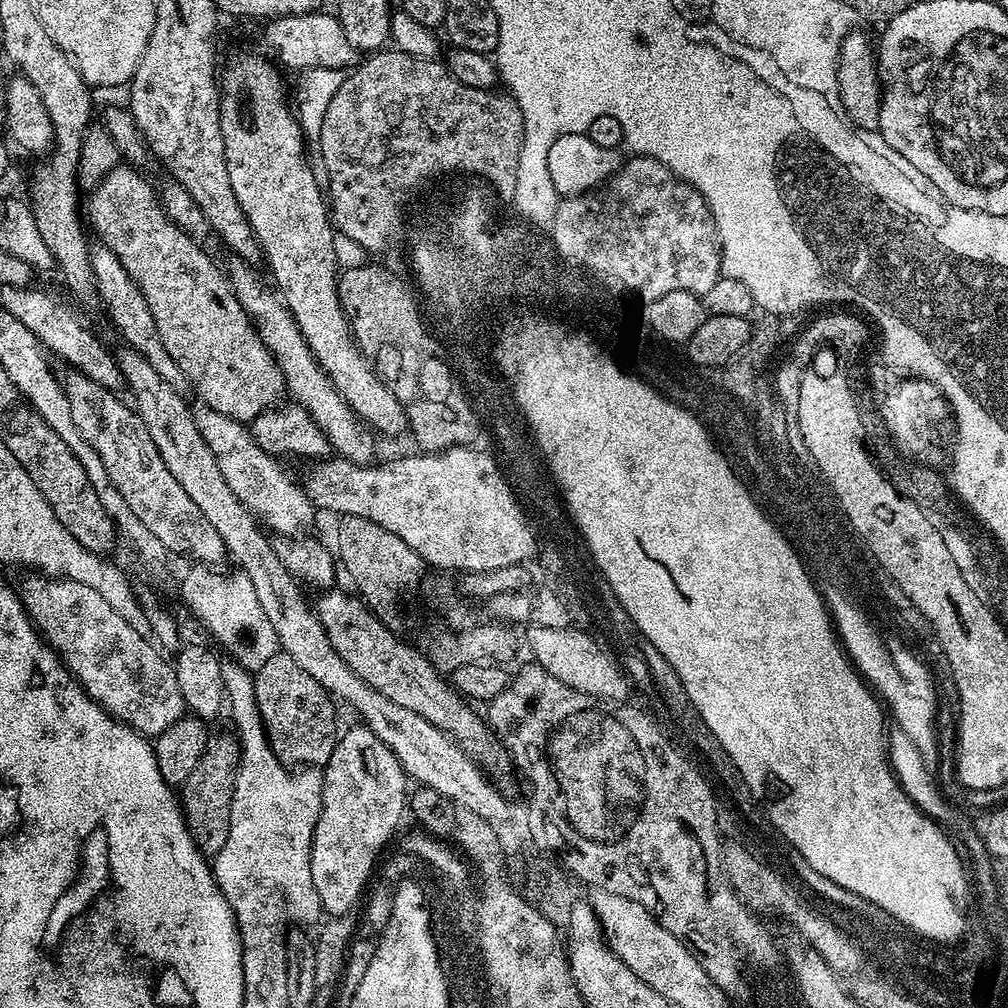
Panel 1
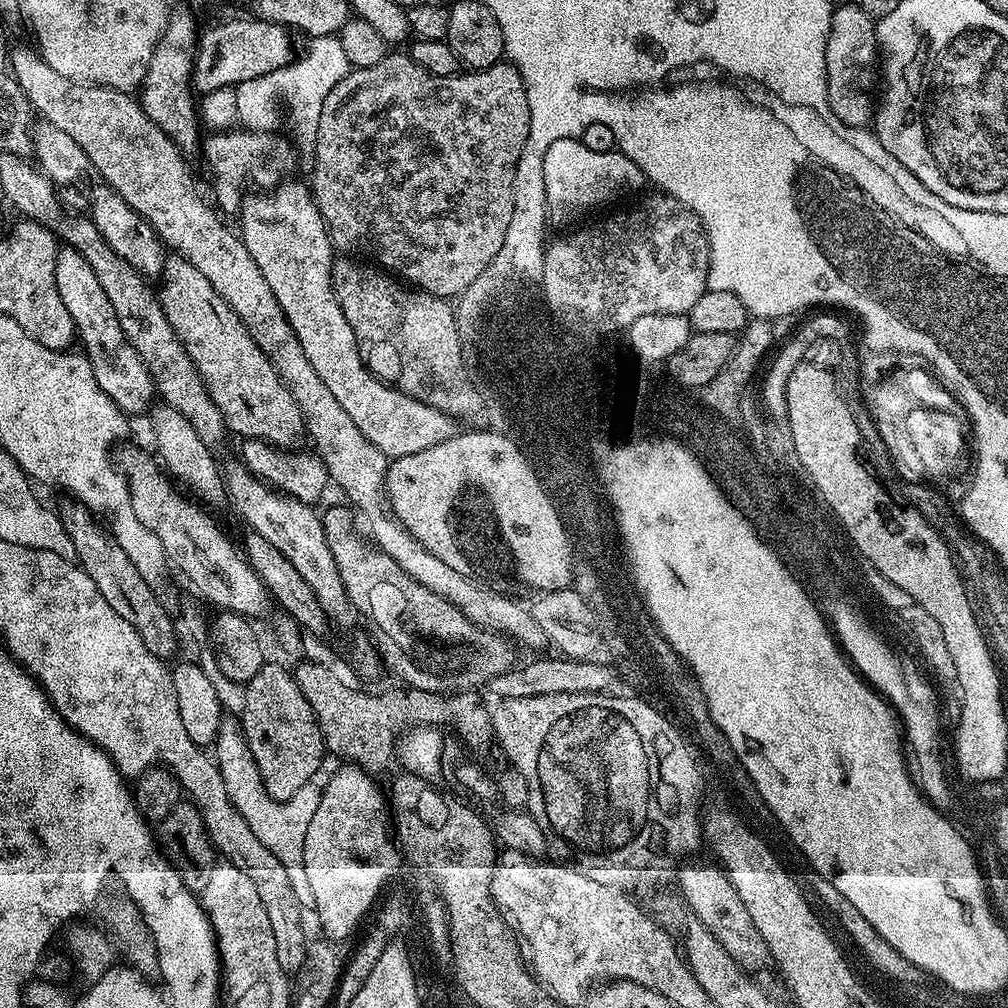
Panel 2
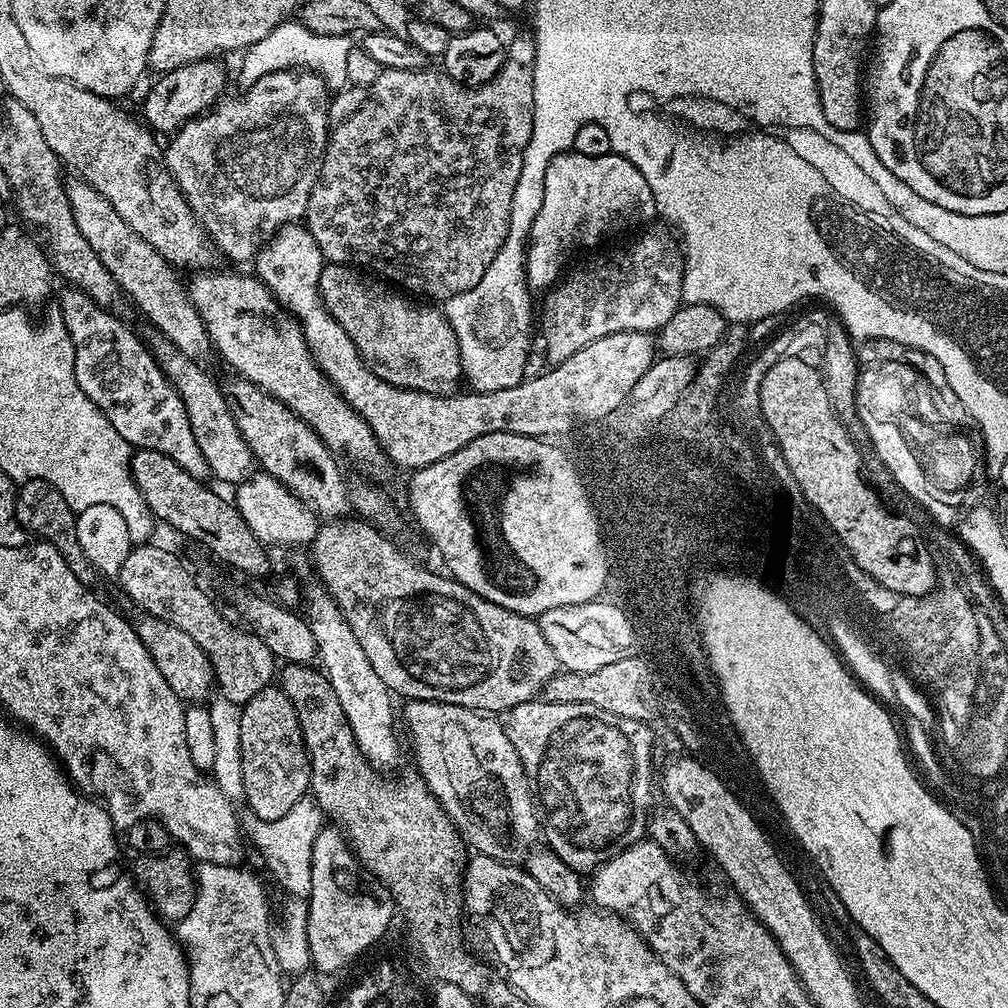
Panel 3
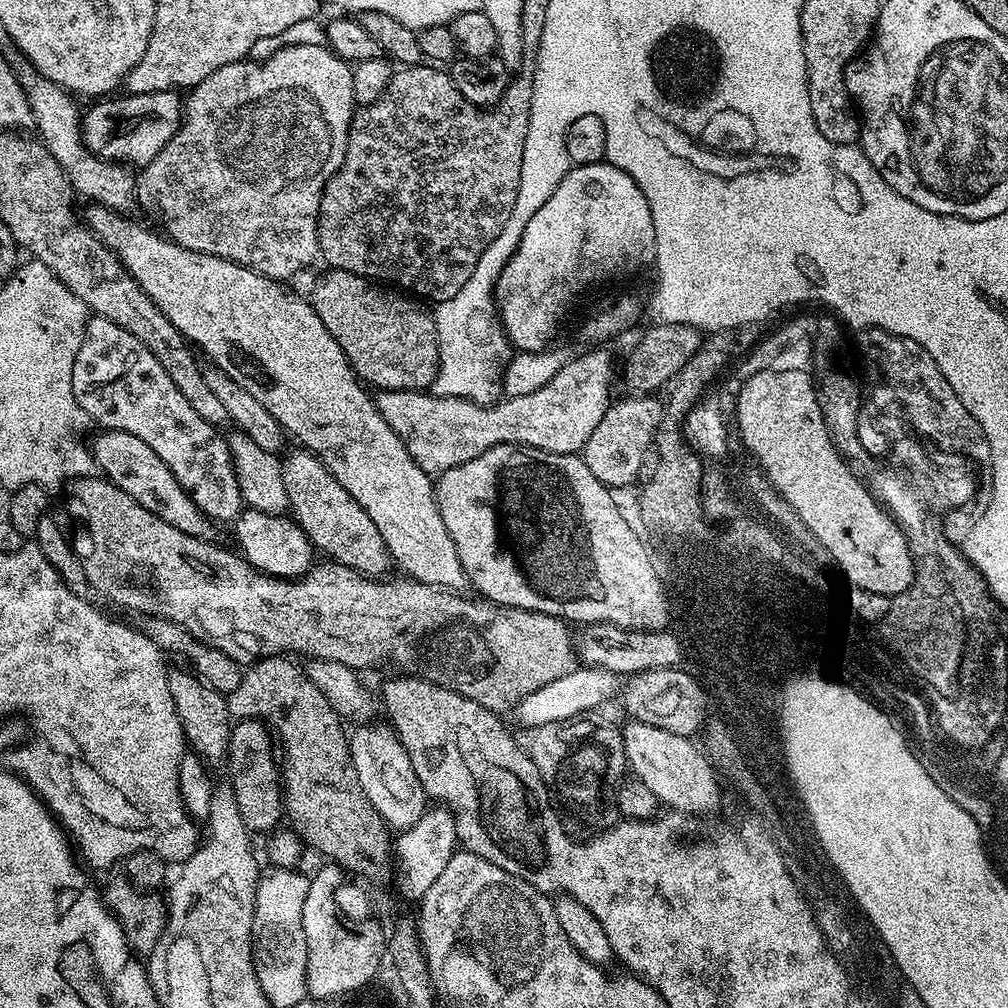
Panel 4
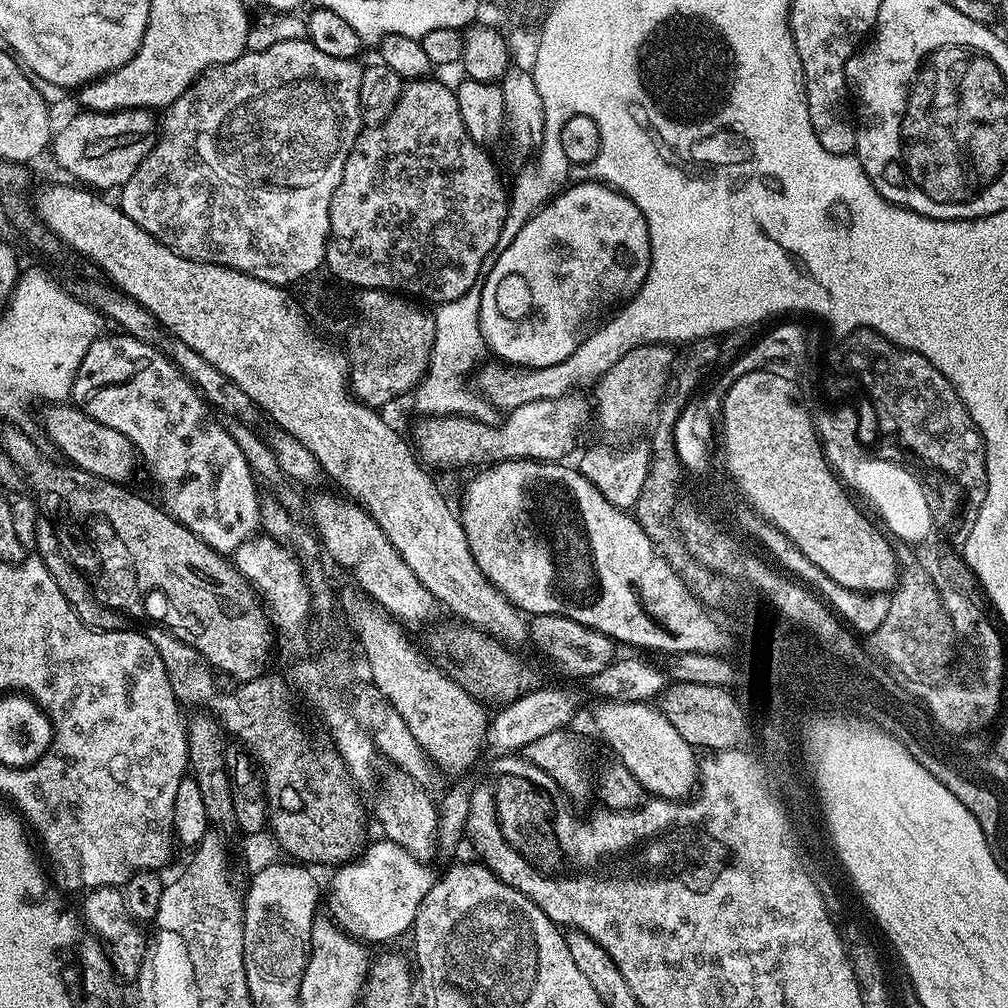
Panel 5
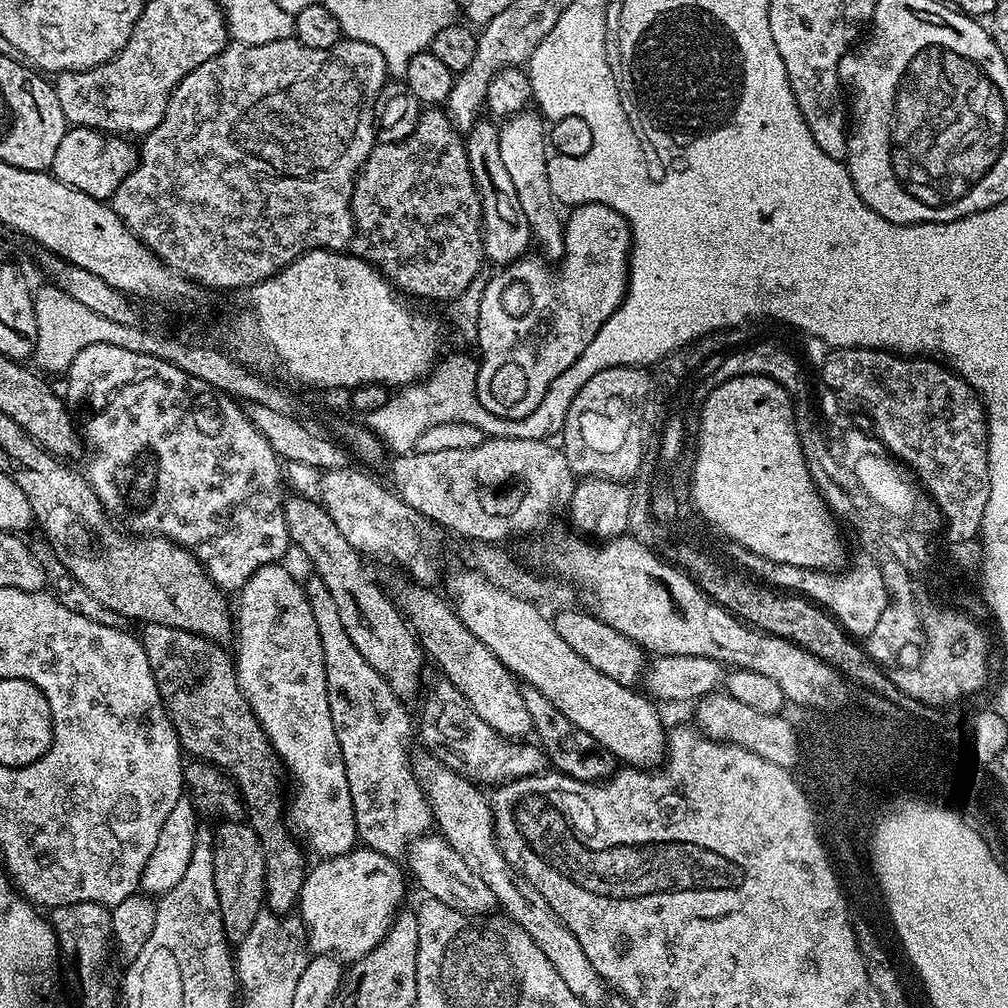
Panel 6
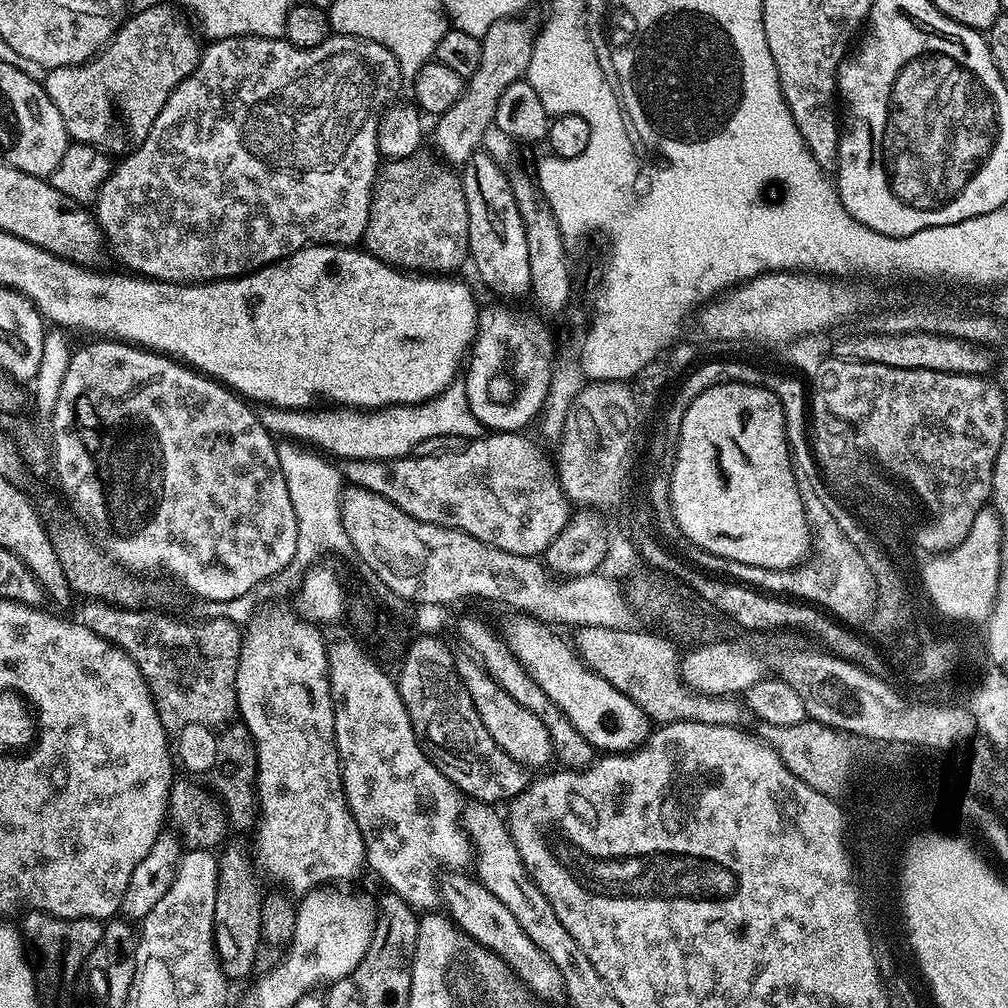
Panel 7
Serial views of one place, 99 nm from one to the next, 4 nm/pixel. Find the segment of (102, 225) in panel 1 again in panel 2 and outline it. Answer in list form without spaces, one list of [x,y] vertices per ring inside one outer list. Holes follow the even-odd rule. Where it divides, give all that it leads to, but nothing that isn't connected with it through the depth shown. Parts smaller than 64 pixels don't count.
[[[172,254],[167,257],[166,271],[163,273],[162,281],[164,285],[161,286],[160,292],[158,288],[158,299],[160,304],[164,307],[164,313],[166,318],[170,322],[170,326],[174,330],[174,334],[178,334],[178,338],[182,342],[182,346],[186,346],[186,354],[190,354],[190,358],[194,362],[194,366],[198,366],[198,374],[202,374],[204,379],[204,385],[206,386],[208,393],[214,398],[214,404],[218,406],[218,410],[222,410],[222,418],[229,433],[237,432],[240,438],[244,440],[265,440],[267,444],[275,444],[277,448],[283,448],[285,450],[291,449],[292,444],[301,435],[305,435],[306,427],[304,425],[304,418],[300,413],[300,410],[294,398],[290,394],[290,390],[286,390],[286,386],[278,378],[278,374],[274,370],[274,366],[266,358],[266,354],[261,348],[254,342],[254,338],[248,333],[248,327],[238,318],[238,314],[234,314],[234,310],[228,306],[226,301],[218,294],[218,290],[214,290],[214,286],[210,286],[210,281],[202,274],[198,274],[198,270],[194,265],[188,261],[182,259],[180,256]]]

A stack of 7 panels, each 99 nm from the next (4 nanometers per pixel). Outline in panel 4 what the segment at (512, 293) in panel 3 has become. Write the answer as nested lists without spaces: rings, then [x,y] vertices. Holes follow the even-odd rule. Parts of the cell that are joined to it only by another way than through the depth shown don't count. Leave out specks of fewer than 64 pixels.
[[[530,106],[530,126],[526,130],[526,147],[522,150],[522,176],[518,178],[518,198],[514,198],[514,210],[502,226],[502,234],[482,250],[482,258],[474,266],[474,274],[466,278],[466,286],[454,294],[454,298],[439,301],[435,305],[434,315],[436,317],[436,333],[438,334],[438,350],[440,351],[440,369],[434,378],[431,386],[431,393],[434,396],[449,396],[450,398],[462,398],[475,404],[495,404],[501,399],[501,376],[508,361],[514,355],[514,349],[508,342],[508,335],[504,333],[504,327],[500,325],[500,317],[496,307],[496,283],[514,250],[520,245],[522,230],[530,222],[532,210],[538,206],[538,200],[550,198],[554,190],[558,190],[558,182],[562,182],[564,175],[568,173],[570,161],[566,154],[566,130],[560,128],[560,120],[556,116],[536,116],[536,108]]]

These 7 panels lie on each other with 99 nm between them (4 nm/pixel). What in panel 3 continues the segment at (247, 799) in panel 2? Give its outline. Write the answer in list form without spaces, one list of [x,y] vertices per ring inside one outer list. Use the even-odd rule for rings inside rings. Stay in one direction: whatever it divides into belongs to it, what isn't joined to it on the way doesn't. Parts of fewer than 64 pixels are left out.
[[[307,796],[296,802],[282,818],[266,820],[249,815],[244,822],[247,833],[248,830],[252,833],[255,844],[264,854],[269,868],[276,874],[279,882],[290,888],[300,900],[306,900],[313,890],[313,844],[323,827],[322,819],[324,813],[319,804],[313,797]]]

